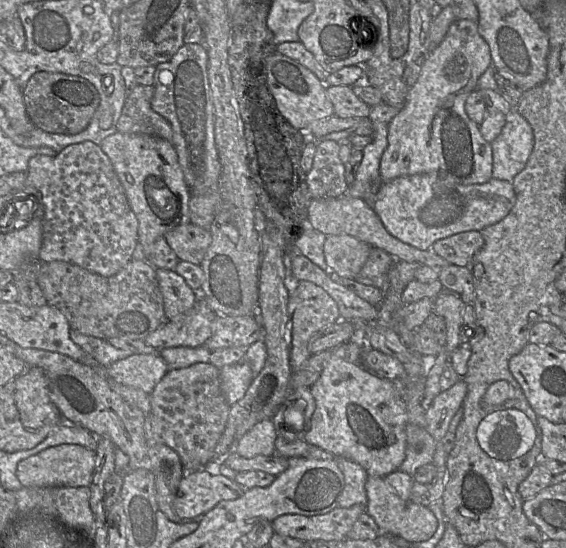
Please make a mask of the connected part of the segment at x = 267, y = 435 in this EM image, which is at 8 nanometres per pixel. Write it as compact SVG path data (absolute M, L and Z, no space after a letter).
M264 419L236 441L234 451L245 458L258 455L274 456L276 455L274 447L276 438L277 431L272 420Z

